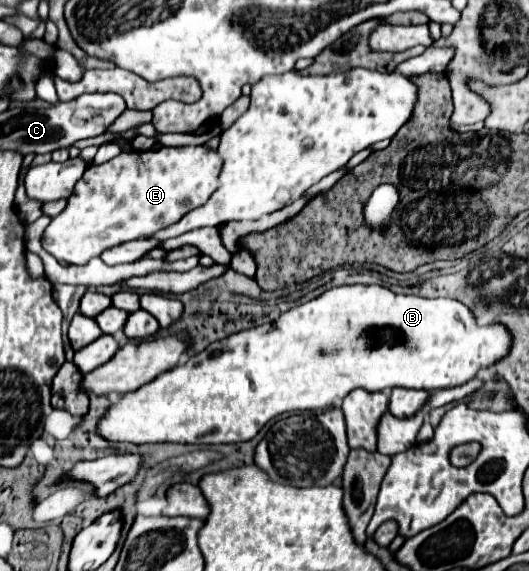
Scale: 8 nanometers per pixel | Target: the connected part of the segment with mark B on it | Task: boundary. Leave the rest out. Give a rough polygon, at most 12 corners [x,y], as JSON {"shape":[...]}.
{"shape":[[333,287],[211,343],[99,421],[239,443],[361,387],[507,355],[457,299]]}

